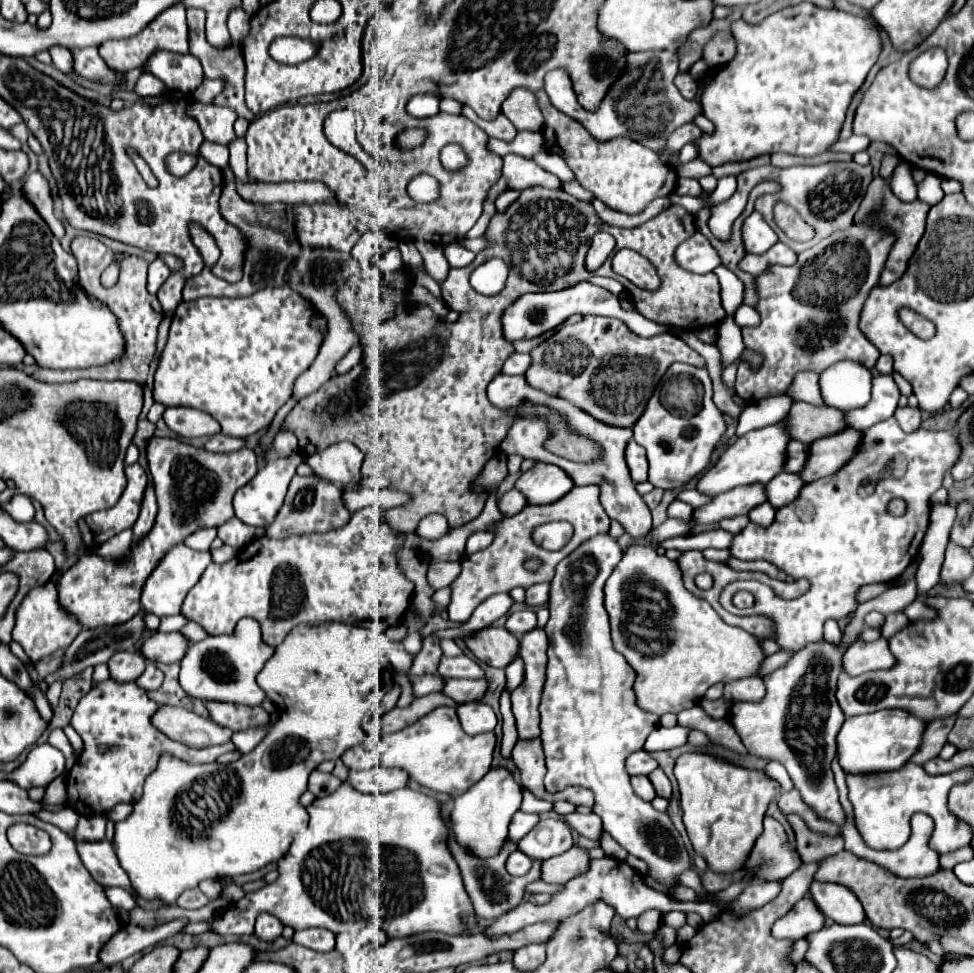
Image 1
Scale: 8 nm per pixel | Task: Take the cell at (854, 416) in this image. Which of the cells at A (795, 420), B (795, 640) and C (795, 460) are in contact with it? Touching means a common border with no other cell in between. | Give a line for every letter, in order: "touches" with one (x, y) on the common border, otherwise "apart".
A: touches (843, 420)
B: touches (878, 422)
C: apart

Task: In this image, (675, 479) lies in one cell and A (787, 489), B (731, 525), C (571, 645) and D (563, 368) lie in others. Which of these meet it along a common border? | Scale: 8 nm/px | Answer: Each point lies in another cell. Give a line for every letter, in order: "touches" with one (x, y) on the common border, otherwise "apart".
A: apart
B: apart
C: apart
D: touches (682, 362)

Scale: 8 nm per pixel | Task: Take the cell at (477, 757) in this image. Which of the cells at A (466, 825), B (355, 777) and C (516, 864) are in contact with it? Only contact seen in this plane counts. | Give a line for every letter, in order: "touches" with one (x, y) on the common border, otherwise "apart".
A: touches (473, 785)
B: touches (399, 768)
C: apart

